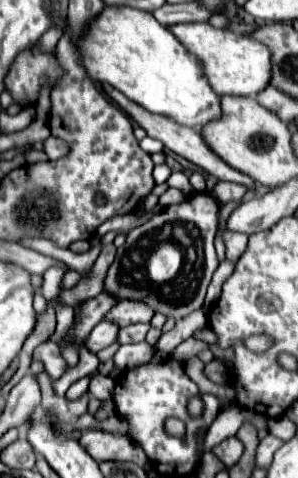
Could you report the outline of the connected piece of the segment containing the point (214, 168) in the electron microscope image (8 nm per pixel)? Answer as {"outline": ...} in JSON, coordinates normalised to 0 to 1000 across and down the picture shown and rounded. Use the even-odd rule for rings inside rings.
{"outline":[[[346,178],[346,186],[352,186],[352,195],[440,245],[440,249],[453,249],[487,274],[493,274],[493,282],[500,287],[513,287],[513,291],[534,291],[567,316],[581,316],[581,320],[594,320],[594,324],[607,324],[614,333],[628,333],[628,337],[641,337],[641,341],[654,341],[661,349],[674,349],[674,354],[688,354],[695,362],[708,362],[715,370],[728,370],[735,379],[782,379],[782,383],[802,383],[802,387],[815,387],[815,391],[829,391],[829,395],[856,395],[856,379],[849,374],[836,374],[822,362],[809,362],[809,358],[795,358],[795,354],[782,354],[782,349],[768,349],[742,328],[728,328],[728,320],[715,320],[708,312],[701,312],[701,303],[688,299],[688,291],[681,291],[681,282],[661,274],[661,270],[634,270],[634,266],[621,266],[621,262],[601,262],[601,257],[587,257],[587,253],[574,253],[574,249],[560,249],[560,245],[534,245],[534,241],[513,241],[513,236],[500,236],[493,228],[473,228],[473,220],[460,220],[460,215],[446,215],[446,211],[433,211],[413,195],[393,195],[393,186],[379,186],[372,178]]]}

